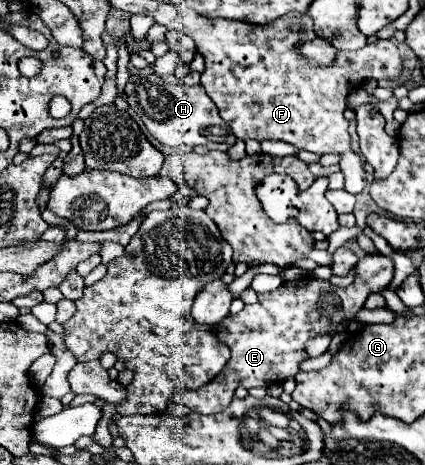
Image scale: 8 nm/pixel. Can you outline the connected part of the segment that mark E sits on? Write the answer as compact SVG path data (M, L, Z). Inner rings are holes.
M378 253L378 255L366 255L364 259L360 259L360 271L358 271L354 283L346 289L334 287L334 285L330 285L330 281L324 281L324 279L302 277L302 283L300 281L282 283L276 291L260 294L257 303L245 305L238 315L228 315L220 323L218 339L222 339L222 343L226 343L232 351L232 357L228 361L226 369L216 379L206 383L206 387L200 387L200 389L194 389L194 391L176 391L174 397L170 399L170 403L184 403L194 413L204 413L204 415L206 413L218 413L218 411L224 411L230 405L230 401L234 399L234 391L240 385L248 389L248 387L270 387L274 383L284 383L286 379L294 377L300 371L300 363L308 359L306 343L312 337L324 335L332 327L338 327L338 325L350 321L364 307L366 297L374 291L382 291L386 287L386 283L392 281L392 277L394 277L392 257Z

